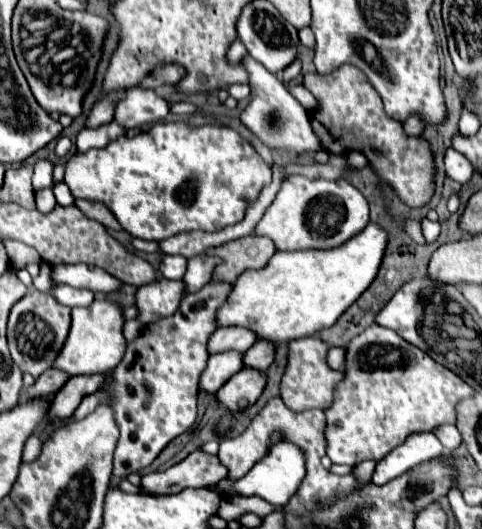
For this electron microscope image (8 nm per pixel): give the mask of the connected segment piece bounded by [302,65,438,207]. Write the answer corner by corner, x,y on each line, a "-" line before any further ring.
342,65
328,75
306,73
302,77
302,85
318,101
318,107
310,111
310,123
322,147
330,155
346,155
350,151
364,153
372,171
388,183
408,207
422,207
432,199
438,167
430,143
422,135
406,135
404,123
384,113
380,95
372,89
360,69

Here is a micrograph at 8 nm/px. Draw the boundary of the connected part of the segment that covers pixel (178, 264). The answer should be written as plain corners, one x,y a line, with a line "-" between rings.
164,255
160,261
160,273
166,279
182,279
186,273
186,257
168,257

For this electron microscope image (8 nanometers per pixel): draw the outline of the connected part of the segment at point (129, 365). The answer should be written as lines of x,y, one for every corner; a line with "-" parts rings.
208,283
198,293
184,297
178,311
170,317
154,321
144,329
144,333
126,347
120,365
114,369
114,399
112,407
116,413
116,423
120,427
120,439
114,451
114,475
126,477
138,469
148,467
156,455
180,433
184,433
196,421
196,397
198,397
198,377
206,367
208,351
206,341
214,333
216,309
224,303
230,293
228,283

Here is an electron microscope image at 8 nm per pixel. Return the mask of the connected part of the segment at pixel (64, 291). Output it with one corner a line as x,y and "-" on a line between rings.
54,285
52,295
60,305
68,307
88,307
94,301
94,293
90,289
74,289
68,285

